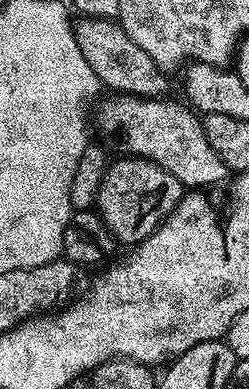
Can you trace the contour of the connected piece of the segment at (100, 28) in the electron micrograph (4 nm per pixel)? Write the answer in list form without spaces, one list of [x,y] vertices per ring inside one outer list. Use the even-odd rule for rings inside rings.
[[[98,17],[80,18],[75,25],[77,42],[83,57],[95,71],[97,80],[112,92],[134,94],[137,97],[161,97],[167,89],[168,77],[151,55],[135,43],[121,25],[114,20],[101,20]]]

